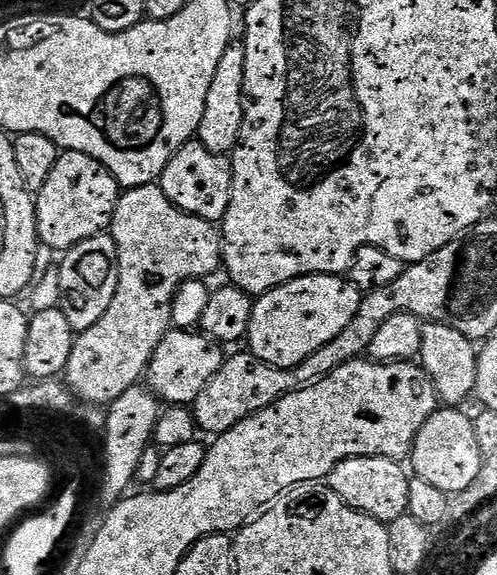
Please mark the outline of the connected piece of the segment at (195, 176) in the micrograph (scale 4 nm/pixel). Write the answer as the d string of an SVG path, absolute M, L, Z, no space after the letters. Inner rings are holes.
M193 139L172 156L158 182L161 189L182 211L213 223L219 222L232 206L234 169L227 156L215 153Z

